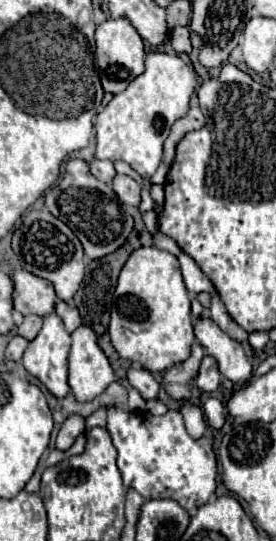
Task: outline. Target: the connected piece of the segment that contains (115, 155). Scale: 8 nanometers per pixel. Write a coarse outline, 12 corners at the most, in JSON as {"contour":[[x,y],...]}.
{"contour":[[147,53],[95,119],[97,159],[149,179],[195,71]]}

